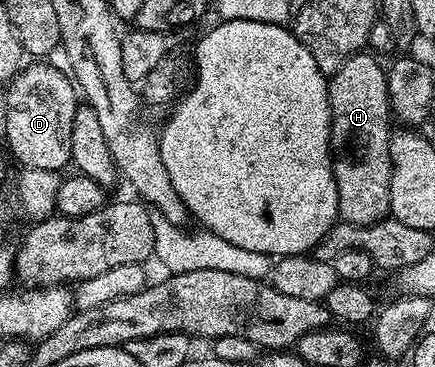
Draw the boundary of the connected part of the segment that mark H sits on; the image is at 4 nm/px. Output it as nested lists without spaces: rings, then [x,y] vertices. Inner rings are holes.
[[[367,55],[349,57],[336,72],[330,73],[327,85],[331,107],[331,169],[337,182],[339,220],[348,224],[376,224],[378,220],[388,219],[391,210],[391,99],[384,65],[379,65],[374,55]]]

